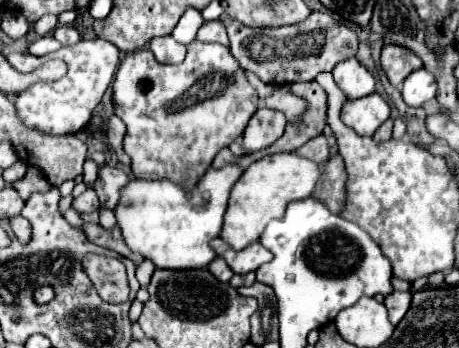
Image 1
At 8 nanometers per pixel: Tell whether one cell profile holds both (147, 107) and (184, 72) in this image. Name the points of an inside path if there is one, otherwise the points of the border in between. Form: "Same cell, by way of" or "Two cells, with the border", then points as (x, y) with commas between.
Same cell, by way of (169, 93)

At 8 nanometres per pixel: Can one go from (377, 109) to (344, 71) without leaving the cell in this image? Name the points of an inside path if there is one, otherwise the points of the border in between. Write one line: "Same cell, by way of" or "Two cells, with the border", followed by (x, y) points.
Two cells, with the border (347, 100), (357, 100), (358, 98), (365, 98), (366, 96), (373, 94), (377, 90)

